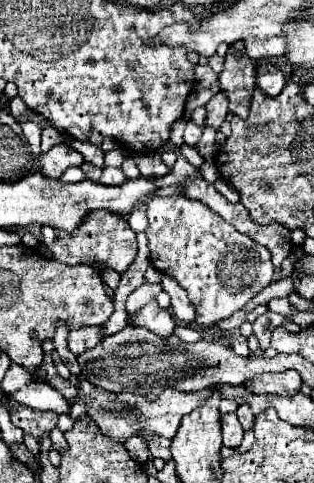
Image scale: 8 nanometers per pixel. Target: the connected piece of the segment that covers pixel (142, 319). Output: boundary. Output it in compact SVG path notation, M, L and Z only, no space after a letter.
M151 300L133 316L133 326L145 326L163 338L171 338L175 334L175 318L155 300Z

